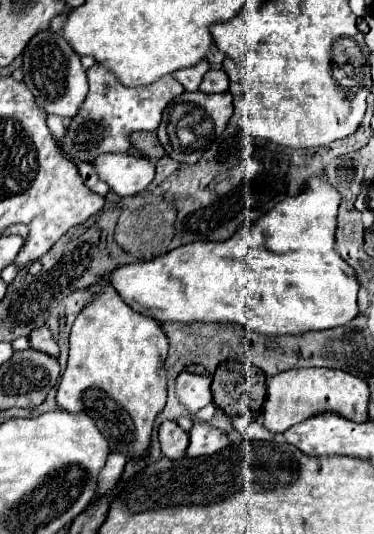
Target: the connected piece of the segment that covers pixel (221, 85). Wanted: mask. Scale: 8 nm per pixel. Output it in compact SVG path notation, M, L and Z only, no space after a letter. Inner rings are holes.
M208 71L202 85L202 93L226 93L228 91L228 75L224 71Z

